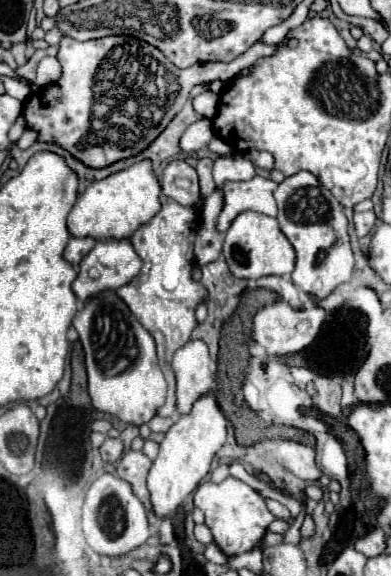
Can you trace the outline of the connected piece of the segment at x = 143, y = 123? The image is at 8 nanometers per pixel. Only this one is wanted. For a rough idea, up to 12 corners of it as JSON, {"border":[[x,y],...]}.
{"border":[[131,36],[61,38],[25,128],[89,168],[141,154],[195,84],[279,50],[177,68]]}

